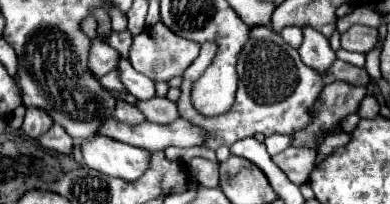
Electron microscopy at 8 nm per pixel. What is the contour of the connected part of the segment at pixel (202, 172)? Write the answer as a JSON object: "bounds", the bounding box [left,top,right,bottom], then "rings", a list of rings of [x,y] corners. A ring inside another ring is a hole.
{"bounds":[187,158,219,188],"rings":[[[191,158],[187,164],[187,170],[197,178],[201,186],[207,188],[217,186],[217,168],[219,168],[217,160],[205,160],[205,158]]]}

